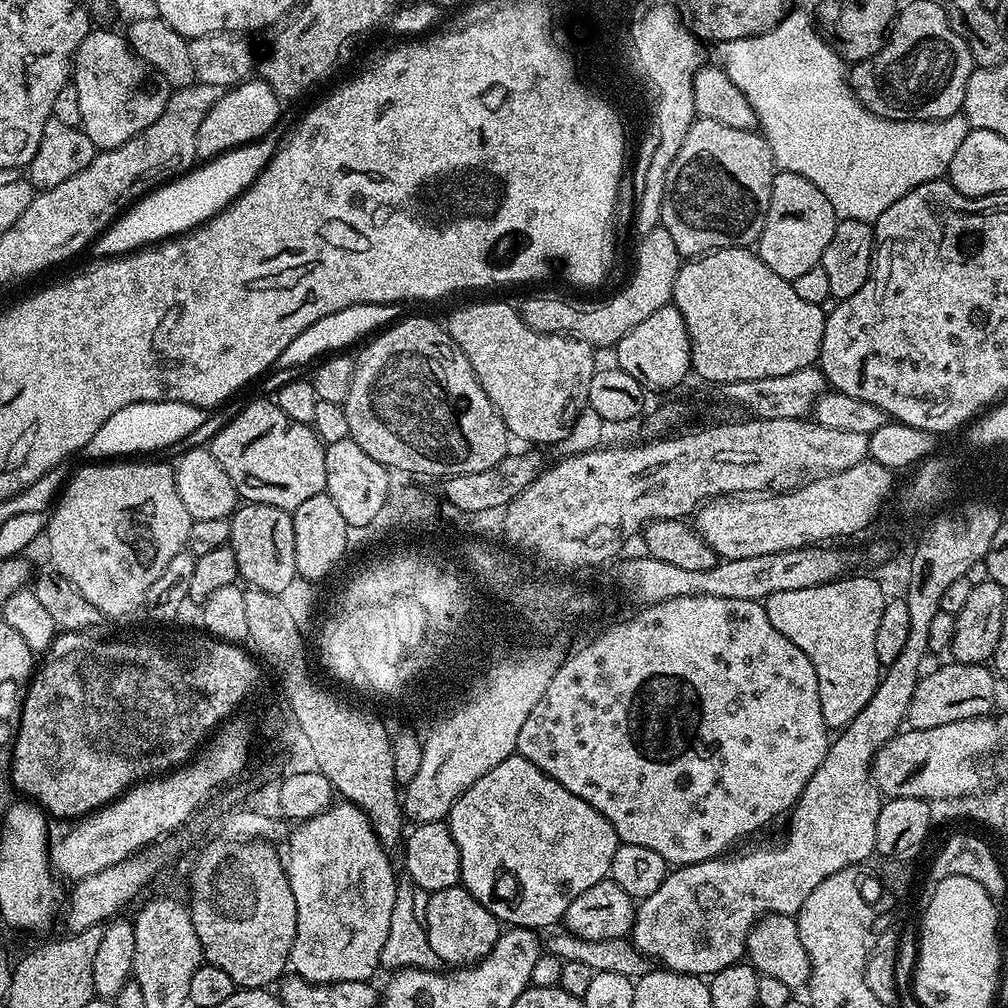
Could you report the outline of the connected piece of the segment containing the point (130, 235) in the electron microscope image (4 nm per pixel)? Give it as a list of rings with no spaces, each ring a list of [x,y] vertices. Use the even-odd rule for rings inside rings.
[[[277,126],[267,136],[244,144],[241,148],[234,148],[213,160],[205,161],[175,180],[151,190],[112,221],[107,231],[93,241],[92,251],[94,250],[102,260],[115,258],[207,223],[243,193],[256,180],[257,174],[273,159],[283,137],[281,130],[282,128]]]

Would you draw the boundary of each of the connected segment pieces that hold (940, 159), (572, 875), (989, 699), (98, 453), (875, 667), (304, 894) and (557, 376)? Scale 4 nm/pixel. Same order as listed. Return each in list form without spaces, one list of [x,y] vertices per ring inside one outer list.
[[[789,11],[772,29],[757,36],[738,38],[737,41],[721,43],[718,50],[720,50],[721,60],[719,63],[722,65],[725,74],[729,76],[730,82],[742,92],[756,112],[759,131],[770,146],[777,169],[790,174],[802,174],[802,178],[814,182],[814,186],[818,186],[818,190],[822,190],[822,194],[826,194],[826,198],[830,201],[830,206],[834,206],[834,214],[838,218],[875,222],[885,210],[894,206],[894,202],[898,202],[898,198],[902,198],[902,194],[906,194],[914,186],[922,186],[922,182],[941,179],[947,173],[950,161],[954,159],[954,154],[958,151],[958,146],[962,146],[962,141],[965,140],[966,134],[970,130],[968,119],[962,114],[957,114],[947,121],[948,132],[932,132],[933,125],[931,123],[887,120],[881,116],[875,116],[870,110],[866,110],[862,106],[862,102],[858,102],[858,98],[852,94],[850,72],[846,67],[844,57],[829,43],[824,33],[820,31],[815,19],[809,13],[807,16],[804,12]]]
[[[519,754],[498,762],[490,774],[482,774],[454,802],[446,823],[458,846],[462,887],[474,894],[497,920],[517,928],[541,930],[559,925],[570,902],[611,873],[614,854],[621,845],[614,826],[590,802],[582,802],[578,794],[570,794],[566,786],[554,782],[534,762]]]
[[[947,662],[932,673],[921,675],[916,683],[914,698],[906,710],[909,729],[931,730],[933,726],[946,726],[946,722],[962,722],[975,716],[987,716],[996,704],[998,677],[991,667],[983,664]]]
[[[134,403],[118,410],[90,438],[84,454],[87,459],[102,462],[109,458],[126,458],[128,454],[150,452],[172,446],[196,433],[206,422],[207,411],[189,403]]]
[[[850,575],[806,589],[781,590],[779,594],[770,594],[762,601],[774,630],[790,638],[790,642],[794,642],[794,646],[810,658],[818,678],[822,718],[832,730],[844,728],[866,707],[870,698],[874,698],[874,690],[878,690],[882,675],[878,650],[874,650],[874,638],[878,638],[878,626],[882,623],[882,610],[886,603],[884,588],[872,576]]]
[[[347,802],[333,803],[322,814],[299,821],[291,829],[286,845],[286,871],[298,910],[291,971],[315,984],[371,981],[380,968],[382,946],[386,946],[386,934],[390,934],[390,914],[394,914],[396,901],[398,875],[392,869],[389,849],[380,843],[366,813],[357,804]]]
[[[484,300],[481,304],[468,304],[460,308],[446,321],[452,341],[466,354],[482,390],[498,410],[509,433],[520,440],[529,440],[529,445],[563,445],[564,439],[576,424],[581,412],[588,408],[590,378],[594,378],[598,361],[593,345],[585,340],[567,334],[538,333],[525,322],[515,307],[503,304],[500,300]]]

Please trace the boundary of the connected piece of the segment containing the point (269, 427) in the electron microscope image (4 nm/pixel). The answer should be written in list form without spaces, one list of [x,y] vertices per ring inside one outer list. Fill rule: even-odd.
[[[271,399],[248,404],[229,424],[216,432],[210,451],[218,458],[218,466],[226,470],[226,478],[234,482],[236,495],[250,504],[278,506],[293,512],[302,502],[322,494],[326,486],[325,445],[311,424],[286,418]]]

